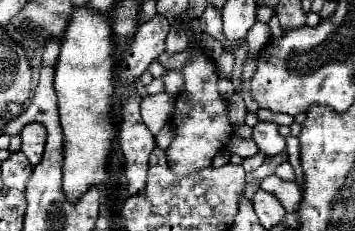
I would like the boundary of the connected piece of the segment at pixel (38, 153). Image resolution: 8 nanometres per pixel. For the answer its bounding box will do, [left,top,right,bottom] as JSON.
[22,123,46,167]

